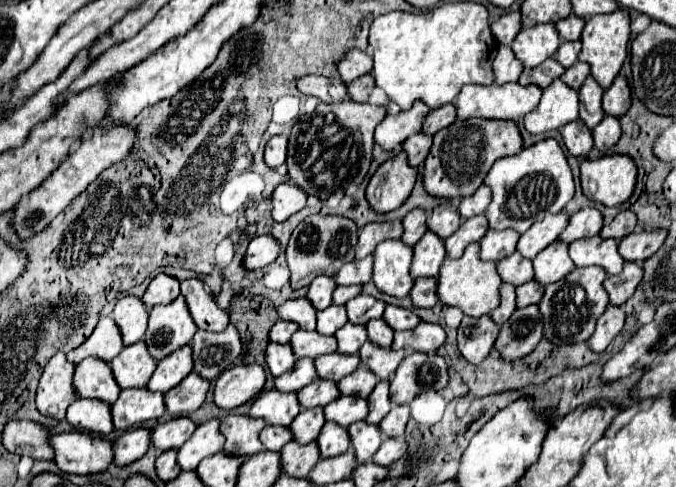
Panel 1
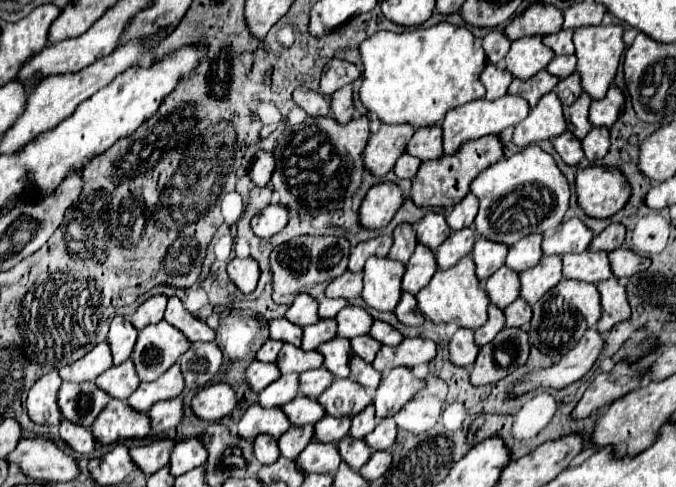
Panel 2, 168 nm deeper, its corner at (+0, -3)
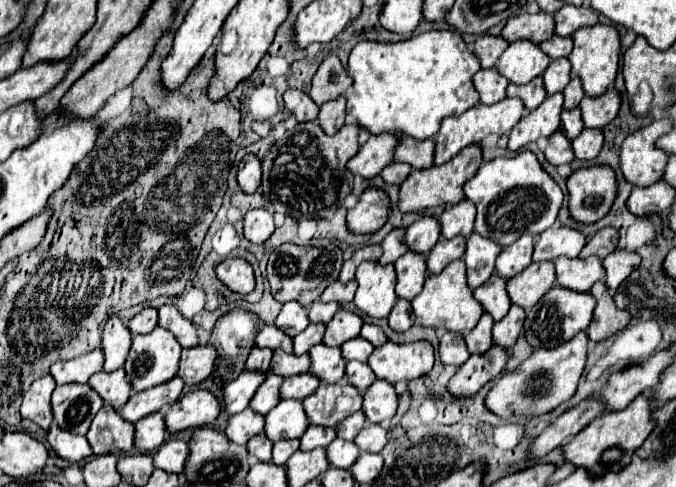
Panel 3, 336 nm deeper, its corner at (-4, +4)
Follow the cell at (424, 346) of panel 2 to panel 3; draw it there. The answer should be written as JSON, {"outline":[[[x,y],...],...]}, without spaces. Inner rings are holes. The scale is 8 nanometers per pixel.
{"outline":[[[428,341],[418,343],[386,343],[372,351],[368,365],[378,379],[388,383],[398,383],[402,379],[418,379],[430,373],[434,365],[434,349]]]}

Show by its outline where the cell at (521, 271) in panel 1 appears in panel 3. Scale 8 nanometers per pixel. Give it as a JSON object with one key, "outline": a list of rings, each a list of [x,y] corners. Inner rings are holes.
{"outline":[[[492,275],[482,287],[474,289],[474,299],[478,299],[484,313],[488,313],[494,323],[500,321],[512,305],[506,295],[506,279],[498,279],[498,275]]]}

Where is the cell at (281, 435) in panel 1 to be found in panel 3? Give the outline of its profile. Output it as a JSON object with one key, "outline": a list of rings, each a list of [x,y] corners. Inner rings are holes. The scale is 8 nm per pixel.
{"outline":[[[256,435],[254,439],[250,439],[250,443],[246,445],[246,449],[248,449],[248,453],[252,455],[252,457],[256,457],[258,461],[262,461],[262,463],[270,463],[270,459],[272,459],[272,455],[270,455],[270,451],[272,451],[272,445],[268,443],[268,439],[266,439],[266,435]]]}

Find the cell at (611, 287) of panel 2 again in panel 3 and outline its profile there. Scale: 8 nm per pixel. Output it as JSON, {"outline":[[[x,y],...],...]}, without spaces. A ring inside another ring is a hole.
{"outline":[[[598,281],[590,289],[590,295],[596,299],[596,307],[594,307],[592,321],[586,329],[586,335],[590,341],[598,343],[598,341],[612,337],[614,333],[622,331],[628,325],[630,315],[626,315],[626,311],[618,311],[614,307],[614,299],[612,299],[610,291],[606,291],[604,281]]]}

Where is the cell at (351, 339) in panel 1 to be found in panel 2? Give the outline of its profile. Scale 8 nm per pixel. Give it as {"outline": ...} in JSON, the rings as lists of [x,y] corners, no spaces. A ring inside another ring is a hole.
{"outline":[[[332,338],[318,346],[318,350],[324,354],[324,366],[336,376],[336,378],[346,378],[350,374],[350,358],[352,358],[352,348],[348,338]]]}

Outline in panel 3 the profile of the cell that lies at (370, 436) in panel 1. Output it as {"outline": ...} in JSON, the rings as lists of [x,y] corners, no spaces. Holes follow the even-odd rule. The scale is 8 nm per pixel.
{"outline":[[[334,439],[328,447],[326,447],[326,459],[330,463],[330,467],[334,469],[350,469],[354,459],[358,459],[358,447],[354,447],[352,441],[342,441],[342,439]]]}

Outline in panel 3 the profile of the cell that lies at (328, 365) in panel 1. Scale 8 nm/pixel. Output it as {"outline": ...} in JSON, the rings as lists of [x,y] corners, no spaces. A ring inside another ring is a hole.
{"outline":[[[308,373],[284,379],[284,383],[280,385],[280,399],[298,399],[298,401],[302,401],[310,393],[314,393],[318,389],[318,385],[320,385],[318,379],[314,379],[314,375],[308,375]]]}

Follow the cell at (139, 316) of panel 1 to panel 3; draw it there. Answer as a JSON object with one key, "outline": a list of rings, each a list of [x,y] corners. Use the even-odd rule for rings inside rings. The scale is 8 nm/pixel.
{"outline":[[[110,317],[102,329],[102,351],[104,351],[104,365],[102,371],[116,371],[126,361],[130,351],[132,335],[128,327],[118,317]]]}

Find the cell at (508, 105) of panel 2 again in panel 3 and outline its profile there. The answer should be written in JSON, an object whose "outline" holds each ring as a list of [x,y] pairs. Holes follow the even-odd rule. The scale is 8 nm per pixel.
{"outline":[[[502,99],[494,105],[482,105],[478,103],[476,107],[468,109],[466,113],[462,115],[454,115],[454,117],[446,117],[440,125],[440,131],[436,135],[436,149],[434,149],[434,165],[442,165],[446,161],[450,161],[454,155],[458,155],[464,147],[468,145],[474,145],[474,143],[480,143],[486,135],[504,135],[504,133],[510,133],[510,129],[520,121],[522,117],[522,111],[524,111],[524,105],[520,99]]]}

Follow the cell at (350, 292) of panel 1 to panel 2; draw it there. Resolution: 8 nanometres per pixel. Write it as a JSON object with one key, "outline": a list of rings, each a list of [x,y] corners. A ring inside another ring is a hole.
{"outline":[[[320,296],[318,298],[318,302],[320,302],[320,318],[334,318],[346,304],[348,304],[348,300],[344,300],[344,298],[328,298],[328,296]]]}

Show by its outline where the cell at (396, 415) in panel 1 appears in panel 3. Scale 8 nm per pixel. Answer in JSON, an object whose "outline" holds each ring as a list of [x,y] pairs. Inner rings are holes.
{"outline":[[[366,423],[364,429],[356,435],[354,443],[360,449],[360,453],[380,453],[388,441],[388,433],[382,425]]]}

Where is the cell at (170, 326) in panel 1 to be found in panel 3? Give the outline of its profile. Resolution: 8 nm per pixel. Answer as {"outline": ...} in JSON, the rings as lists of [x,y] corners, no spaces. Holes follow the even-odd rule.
{"outline":[[[156,327],[150,335],[136,335],[132,339],[132,349],[128,353],[128,359],[124,363],[126,381],[132,385],[134,391],[144,391],[174,379],[174,375],[178,373],[180,353],[182,353],[180,343],[170,335],[170,331],[162,331],[162,327]]]}

